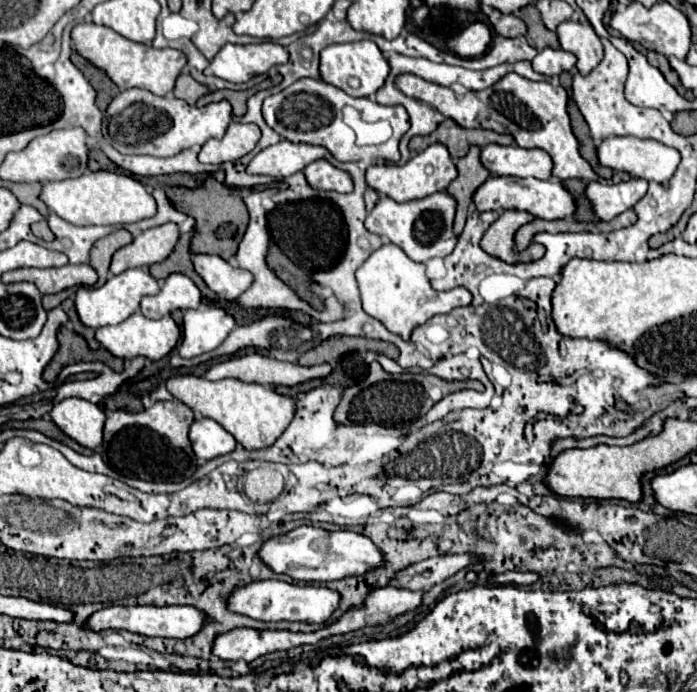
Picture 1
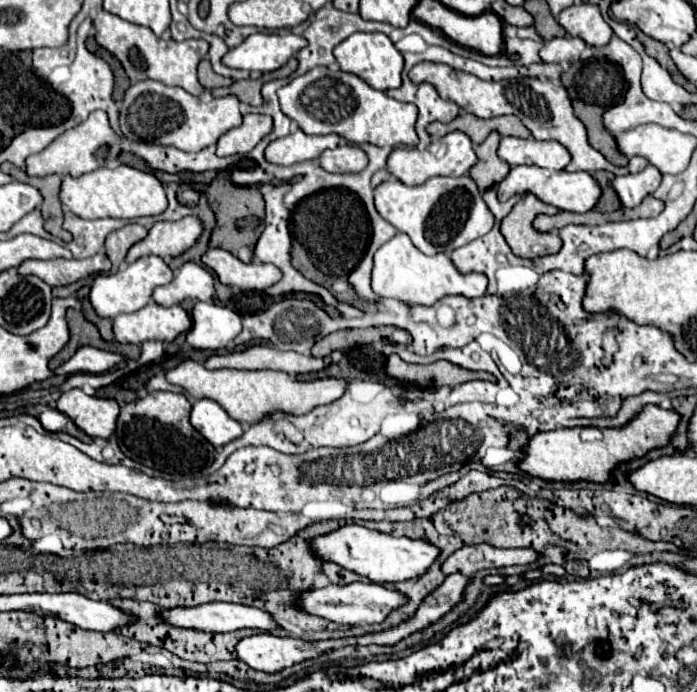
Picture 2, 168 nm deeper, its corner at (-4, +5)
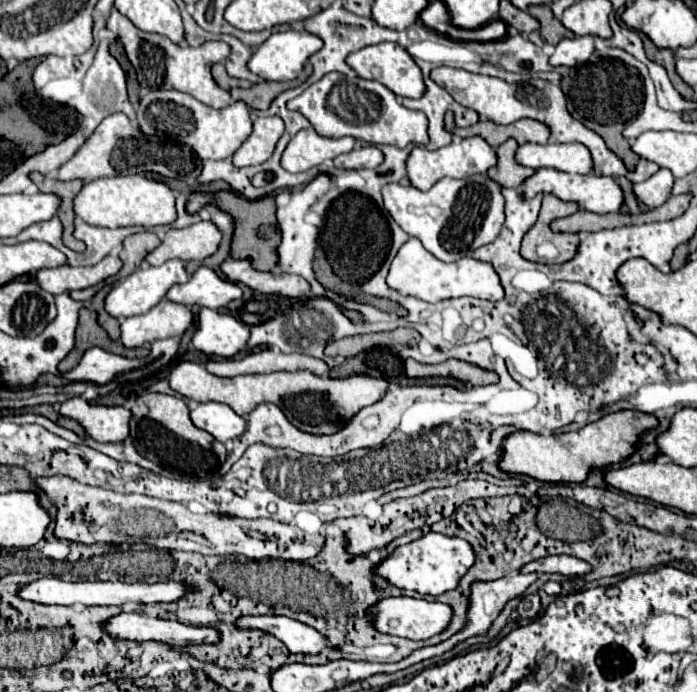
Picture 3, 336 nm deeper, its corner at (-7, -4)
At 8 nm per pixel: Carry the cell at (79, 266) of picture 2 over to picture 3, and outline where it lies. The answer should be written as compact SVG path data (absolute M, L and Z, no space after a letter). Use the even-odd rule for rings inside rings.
M115 253L107 255L103 261L91 267L71 267L63 265L57 269L41 269L35 275L35 281L39 283L41 289L49 291L51 295L61 295L73 289L87 289L93 287L107 277L117 275L121 269L121 261Z

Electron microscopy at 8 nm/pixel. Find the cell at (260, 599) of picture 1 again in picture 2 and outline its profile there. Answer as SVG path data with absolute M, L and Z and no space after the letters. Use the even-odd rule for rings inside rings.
M330 584L326 588L318 588L316 592L304 596L304 608L308 614L322 616L326 620L332 620L336 624L380 624L386 620L386 616L392 612L392 608L404 604L404 596L398 592L388 590L386 586L376 586L376 584L346 584L346 586L336 586Z

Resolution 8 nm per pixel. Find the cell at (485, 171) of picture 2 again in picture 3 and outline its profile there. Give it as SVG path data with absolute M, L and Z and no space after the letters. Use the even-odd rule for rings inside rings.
M507 139L503 145L499 145L495 149L499 161L495 167L491 167L487 171L487 175L501 187L513 187L517 189L527 177L531 177L535 173L535 169L529 167L521 167L515 163L515 149L517 149L517 141L515 139Z

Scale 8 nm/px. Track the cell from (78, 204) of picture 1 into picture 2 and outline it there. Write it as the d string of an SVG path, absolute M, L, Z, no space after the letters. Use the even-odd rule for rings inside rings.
M126 164L114 170L98 168L78 178L64 176L60 200L66 208L70 208L80 218L128 218L130 220L130 218L140 218L140 216L162 214L168 206L162 182L154 174L136 170Z

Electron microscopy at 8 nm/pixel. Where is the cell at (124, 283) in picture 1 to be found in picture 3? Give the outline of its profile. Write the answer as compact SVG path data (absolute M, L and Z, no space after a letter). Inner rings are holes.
M171 259L171 261L165 261L163 265L159 267L153 267L153 265L143 265L139 267L135 273L131 273L127 279L119 281L111 291L109 295L105 297L105 311L115 317L115 319L127 319L127 317L133 317L133 315L143 315L147 313L151 307L155 307L163 297L165 293L177 285L177 283L185 283L189 277L187 277L187 271L185 271L185 265L183 261L179 259Z

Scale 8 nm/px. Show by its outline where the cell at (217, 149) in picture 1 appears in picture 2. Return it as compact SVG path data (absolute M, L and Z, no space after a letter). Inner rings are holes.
M250 114L244 116L242 126L228 130L218 140L218 156L232 156L232 154L244 154L250 152L266 134L272 132L272 118L266 114L258 114L258 118L250 118Z

